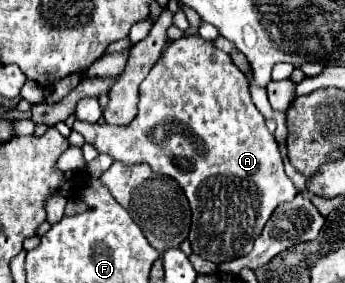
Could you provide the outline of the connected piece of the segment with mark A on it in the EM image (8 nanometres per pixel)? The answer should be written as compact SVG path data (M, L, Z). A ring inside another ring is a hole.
M198 34L174 40L166 48L164 56L152 66L150 74L140 86L138 116L132 120L132 124L116 128L110 124L90 124L76 118L74 130L80 132L84 140L92 144L98 152L110 154L118 162L146 162L156 174L174 178L182 186L192 208L192 224L188 234L192 250L194 254L214 264L222 264L226 260L248 254L254 240L262 234L262 228L274 208L282 202L292 200L292 196L298 194L296 186L284 172L274 134L266 130L264 116L252 104L246 76L234 66L226 52L214 48L212 42L200 38ZM158 126L164 126L164 134L162 140L156 142L154 128Z

